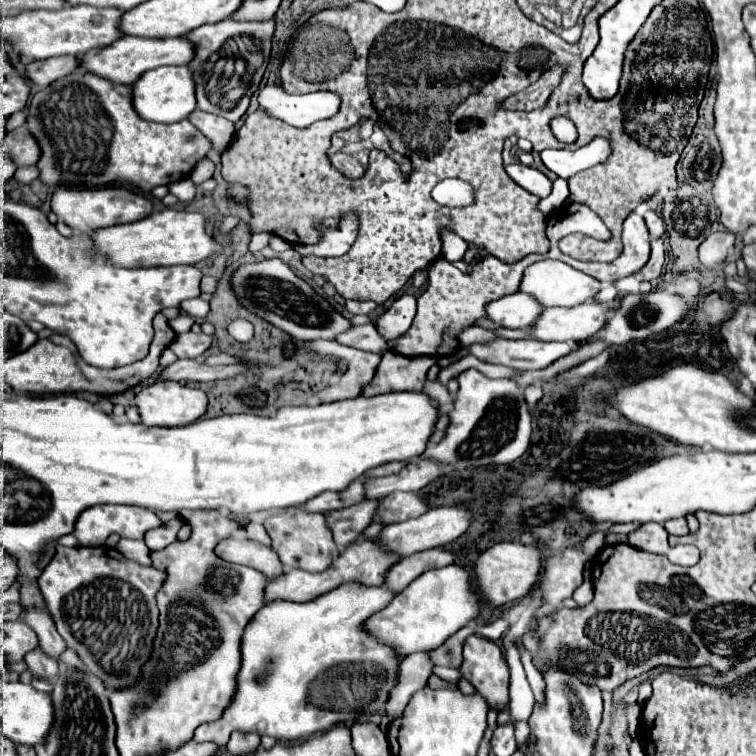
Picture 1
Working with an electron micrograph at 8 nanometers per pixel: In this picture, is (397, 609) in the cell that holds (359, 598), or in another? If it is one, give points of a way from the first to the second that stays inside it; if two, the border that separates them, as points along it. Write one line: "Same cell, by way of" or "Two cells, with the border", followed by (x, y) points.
Two cells, with the border (396, 592), (390, 603), (379, 612), (373, 613), (362, 624), (362, 628)

